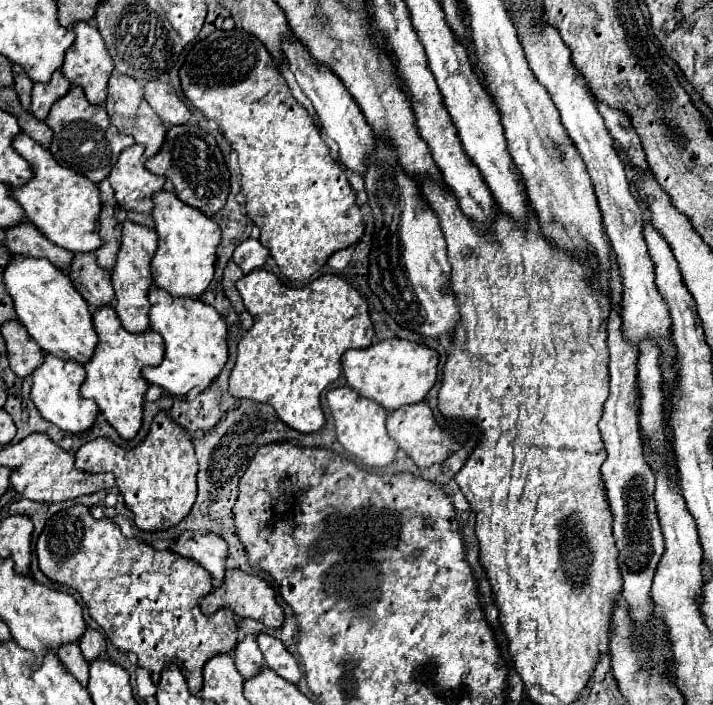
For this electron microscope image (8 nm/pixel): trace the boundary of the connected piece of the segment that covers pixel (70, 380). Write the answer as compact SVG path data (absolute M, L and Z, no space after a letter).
M44 353L44 361L34 369L32 377L32 401L40 415L58 425L62 431L86 431L98 413L98 407L94 401L88 401L80 397L80 383L84 381L84 365L72 359L62 359L50 353Z

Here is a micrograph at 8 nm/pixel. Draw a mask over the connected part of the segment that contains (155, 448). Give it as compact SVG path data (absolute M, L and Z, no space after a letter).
M160 411L150 425L150 433L138 447L120 447L112 439L98 437L76 451L76 469L88 473L114 473L126 507L134 513L134 523L142 531L168 529L188 515L196 501L198 459L184 427L166 411Z

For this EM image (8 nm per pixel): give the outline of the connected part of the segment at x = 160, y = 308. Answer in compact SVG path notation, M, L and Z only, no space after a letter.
M150 287L148 291L150 301L150 327L162 335L164 339L164 359L156 367L144 367L142 377L148 383L160 385L170 395L186 395L192 387L206 389L212 383L214 375L222 371L228 359L228 345L226 345L226 323L224 319L210 307L198 299L190 297L172 297L160 287Z

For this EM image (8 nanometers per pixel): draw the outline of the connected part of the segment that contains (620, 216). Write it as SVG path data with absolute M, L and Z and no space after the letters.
M522 11L522 17L518 19L516 29L518 29L518 37L522 41L532 73L550 93L556 109L560 111L562 125L568 131L572 143L576 145L586 165L586 171L592 179L598 207L604 219L604 229L606 229L606 235L610 239L612 251L620 267L620 277L622 277L622 287L624 287L620 315L624 319L624 331L628 331L628 337L636 345L642 337L652 337L656 343L660 343L664 391L668 391L668 383L672 383L672 367L668 367L668 359L672 359L672 351L674 351L674 347L670 347L668 343L670 319L668 319L668 309L664 307L664 301L660 299L660 293L656 291L656 285L654 285L654 267L652 267L652 259L648 255L646 243L644 243L644 235L642 235L644 213L638 205L638 199L630 191L626 167L622 159L618 157L618 151L604 127L604 121L600 119L600 113L596 111L594 97L584 77L580 77L576 67L572 65L570 49L560 39L560 33L554 27L550 27L546 21L534 21L528 11Z

